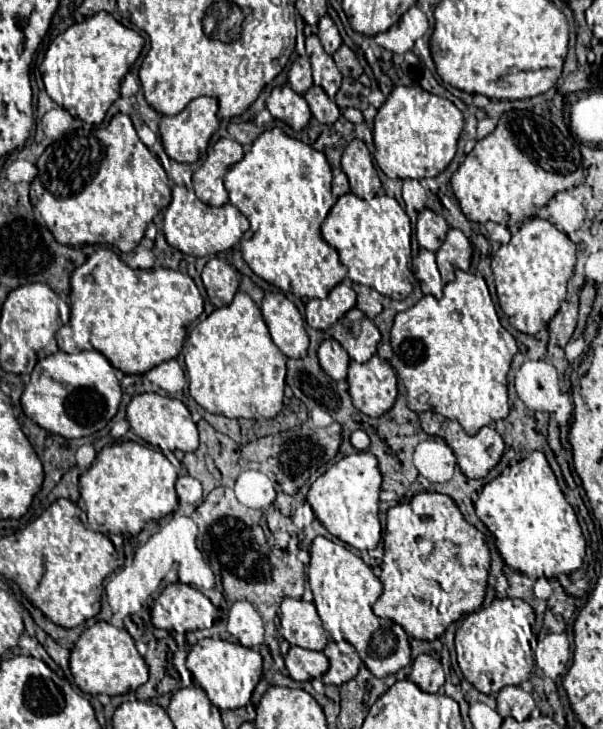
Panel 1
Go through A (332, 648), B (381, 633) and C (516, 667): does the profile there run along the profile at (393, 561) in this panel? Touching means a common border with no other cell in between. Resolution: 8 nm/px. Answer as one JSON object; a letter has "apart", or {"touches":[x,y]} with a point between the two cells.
{"A":"apart","B":{"touches":[383,617]},"C":{"touches":[468,614]}}

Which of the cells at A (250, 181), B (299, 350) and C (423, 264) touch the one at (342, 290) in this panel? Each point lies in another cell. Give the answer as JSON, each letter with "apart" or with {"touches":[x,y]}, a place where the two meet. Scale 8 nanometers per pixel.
{"A":{"touches":[326,296]},"B":{"touches":[304,318]},"C":"apart"}

